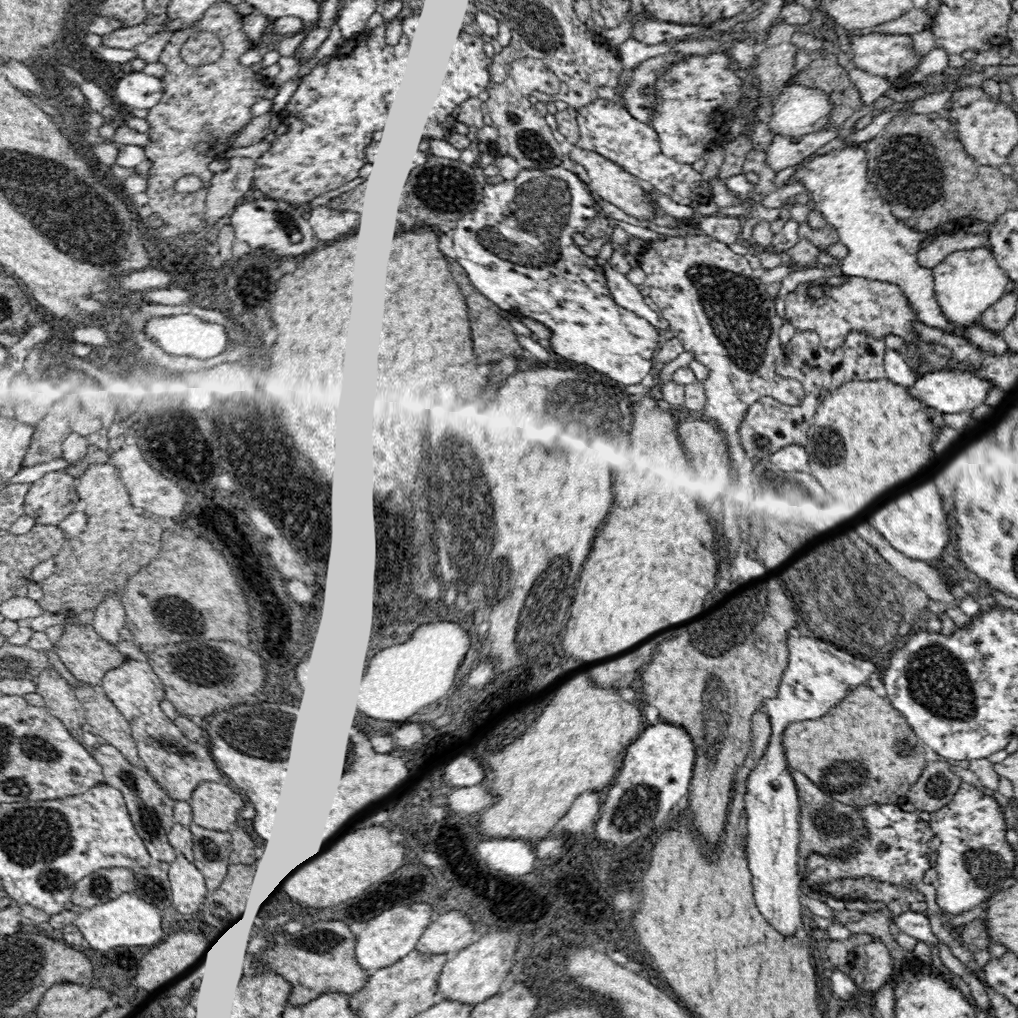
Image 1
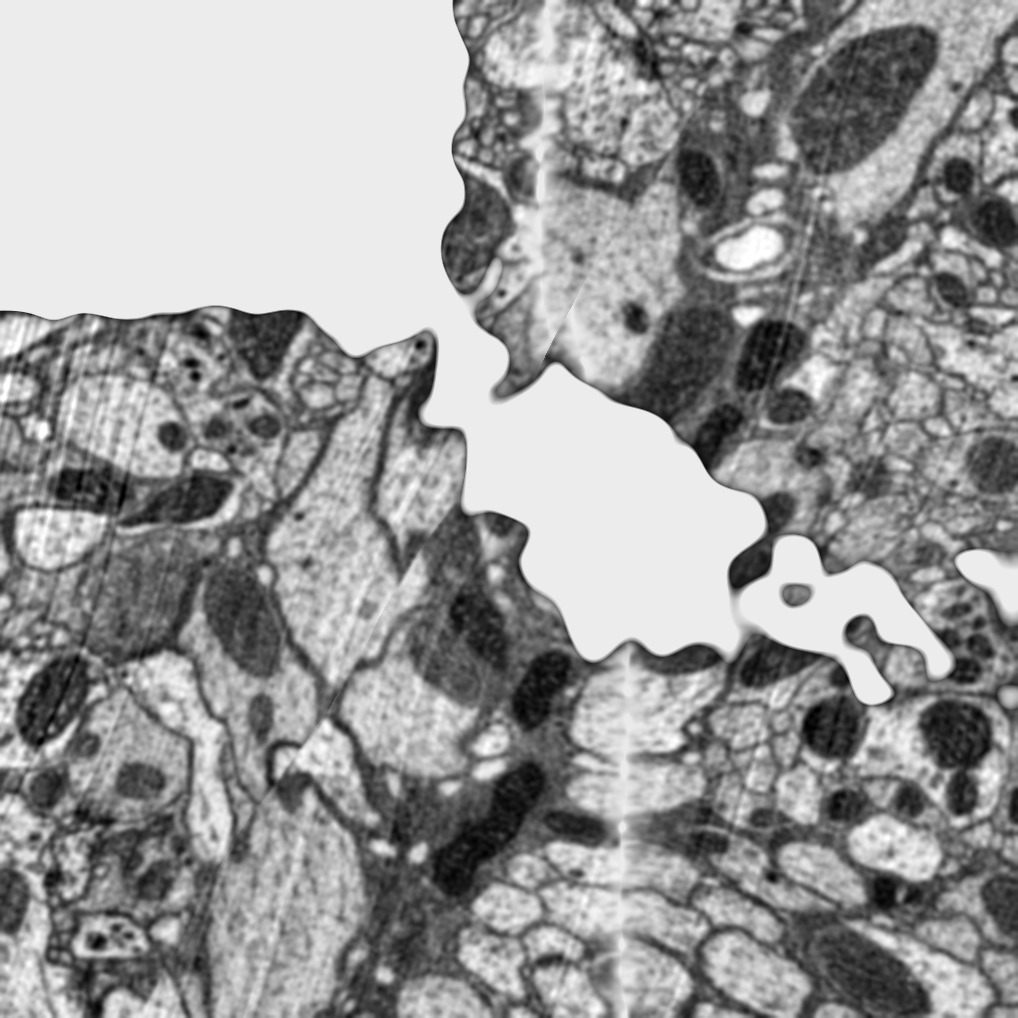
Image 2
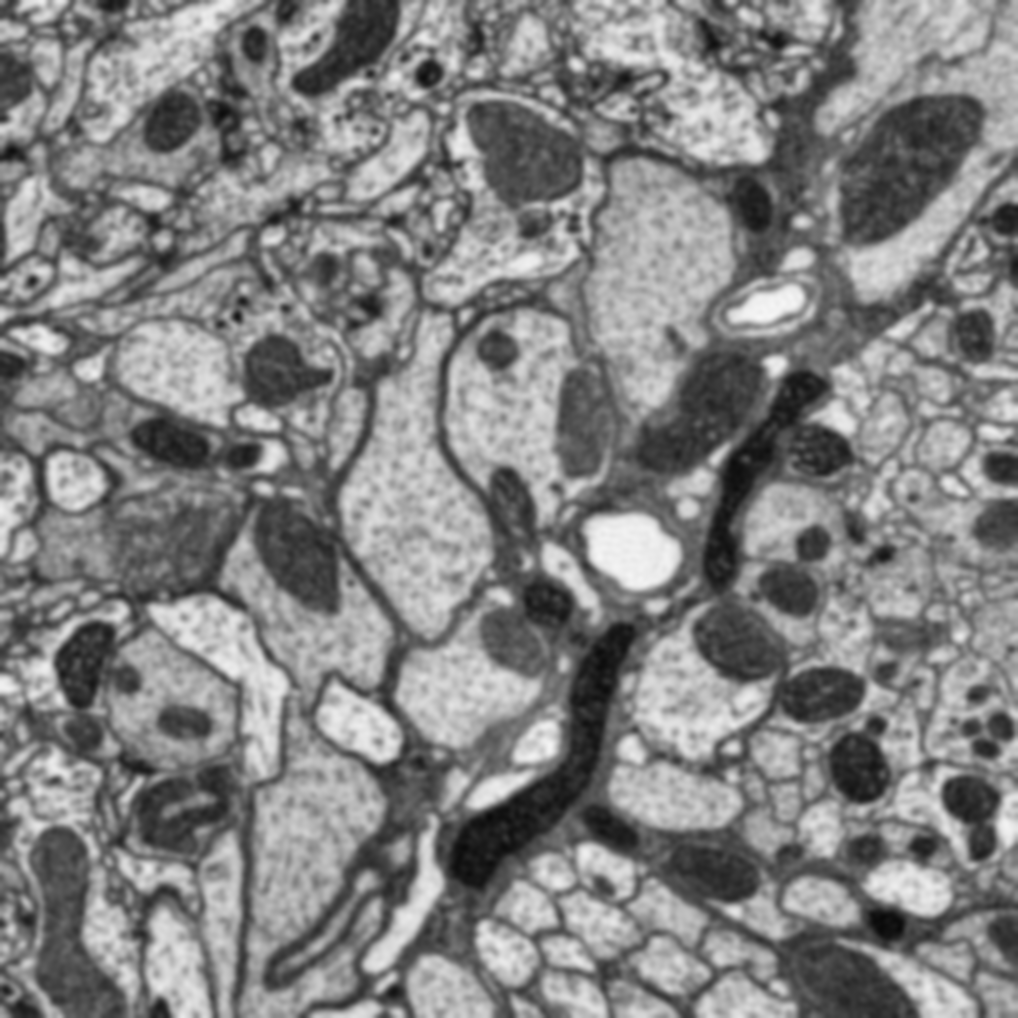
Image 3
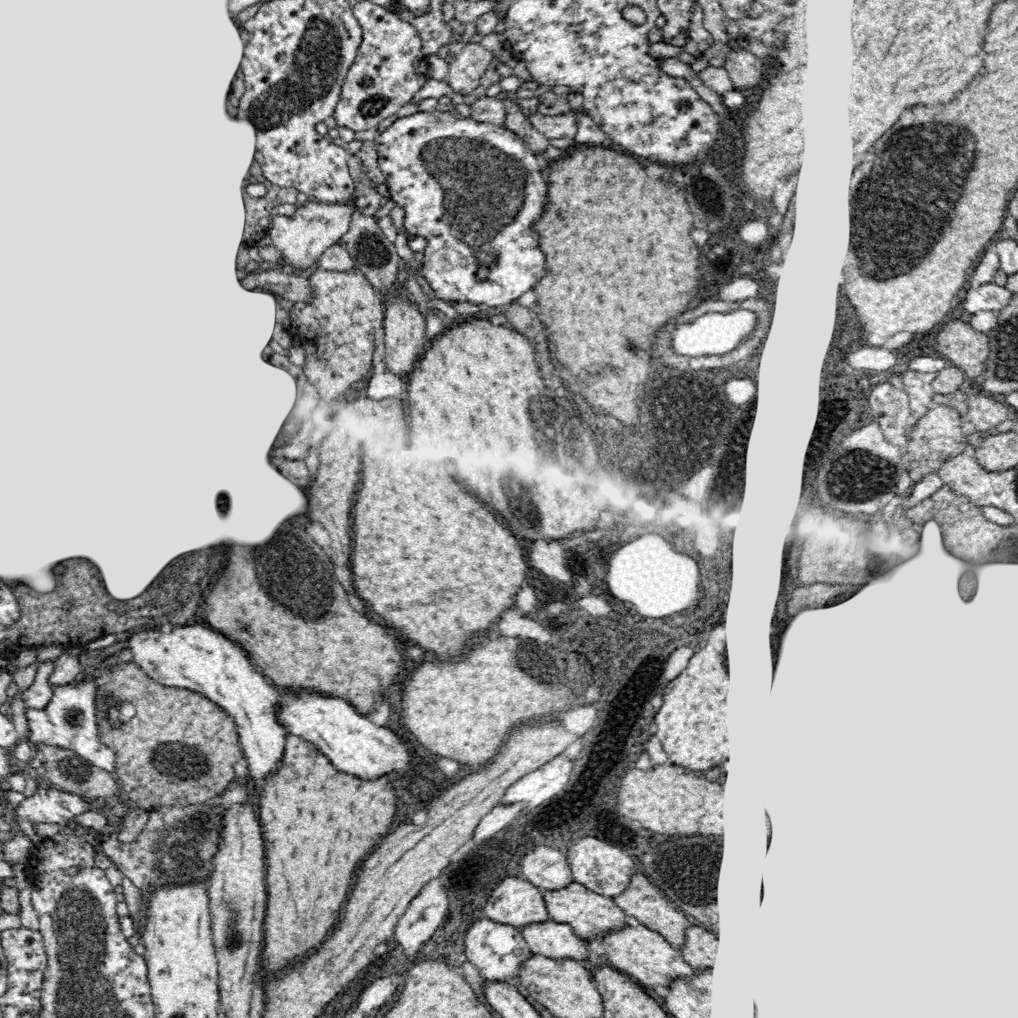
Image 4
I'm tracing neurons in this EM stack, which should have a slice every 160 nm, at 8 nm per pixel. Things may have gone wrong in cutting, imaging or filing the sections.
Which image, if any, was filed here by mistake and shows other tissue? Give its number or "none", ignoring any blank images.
none

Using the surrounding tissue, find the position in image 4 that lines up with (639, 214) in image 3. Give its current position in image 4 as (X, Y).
(601, 232)

